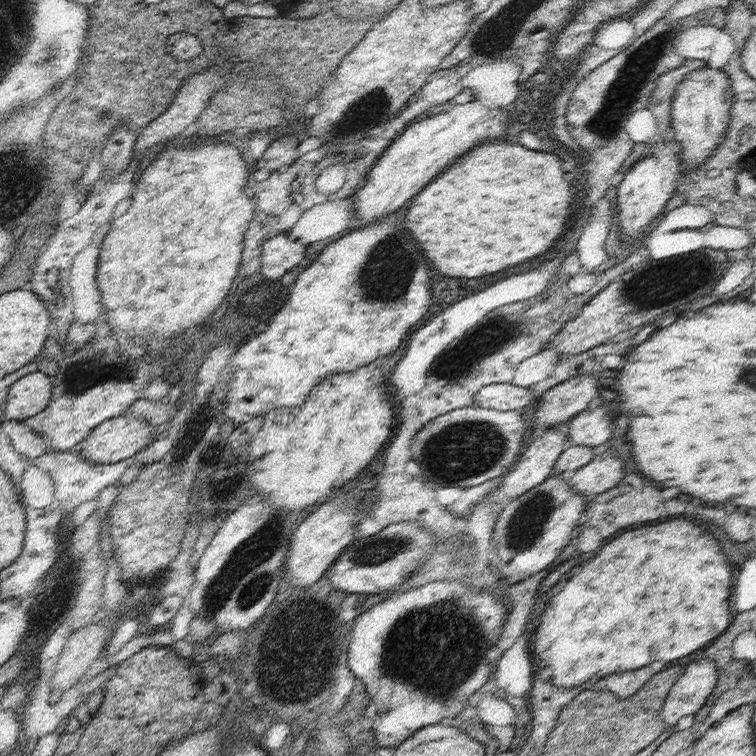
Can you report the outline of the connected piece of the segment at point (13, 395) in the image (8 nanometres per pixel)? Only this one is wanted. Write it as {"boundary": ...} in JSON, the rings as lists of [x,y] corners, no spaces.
{"boundary":[[[36,370],[10,386],[5,402],[5,418],[24,421],[42,412],[52,398],[53,378]]]}

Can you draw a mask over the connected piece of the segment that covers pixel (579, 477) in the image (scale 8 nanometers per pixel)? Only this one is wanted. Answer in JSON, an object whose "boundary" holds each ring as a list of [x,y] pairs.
{"boundary":[[[607,450],[579,468],[569,480],[569,485],[576,492],[593,499],[614,488],[622,480],[622,476],[622,462],[614,456],[612,450]]]}

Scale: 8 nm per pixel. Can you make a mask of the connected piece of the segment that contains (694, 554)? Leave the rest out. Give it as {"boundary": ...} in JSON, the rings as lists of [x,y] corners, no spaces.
{"boundary":[[[674,518],[656,526],[646,526],[646,528],[638,528],[638,530],[630,530],[620,534],[618,538],[614,538],[610,544],[606,544],[598,556],[594,556],[588,564],[582,566],[582,570],[572,576],[566,586],[562,588],[560,594],[556,594],[550,602],[546,605],[545,612],[541,615],[541,622],[537,627],[535,633],[536,640],[534,640],[534,652],[538,654],[539,658],[544,660],[545,666],[552,670],[551,681],[554,686],[558,688],[572,688],[588,682],[592,676],[600,678],[606,677],[615,672],[624,672],[628,670],[636,670],[654,662],[654,660],[662,660],[664,662],[672,662],[678,660],[683,656],[688,656],[690,652],[714,642],[714,638],[718,638],[733,621],[732,612],[730,612],[730,568],[726,562],[726,556],[720,552],[720,544],[718,540],[702,530],[700,526],[694,526],[690,520],[686,518]]]}

